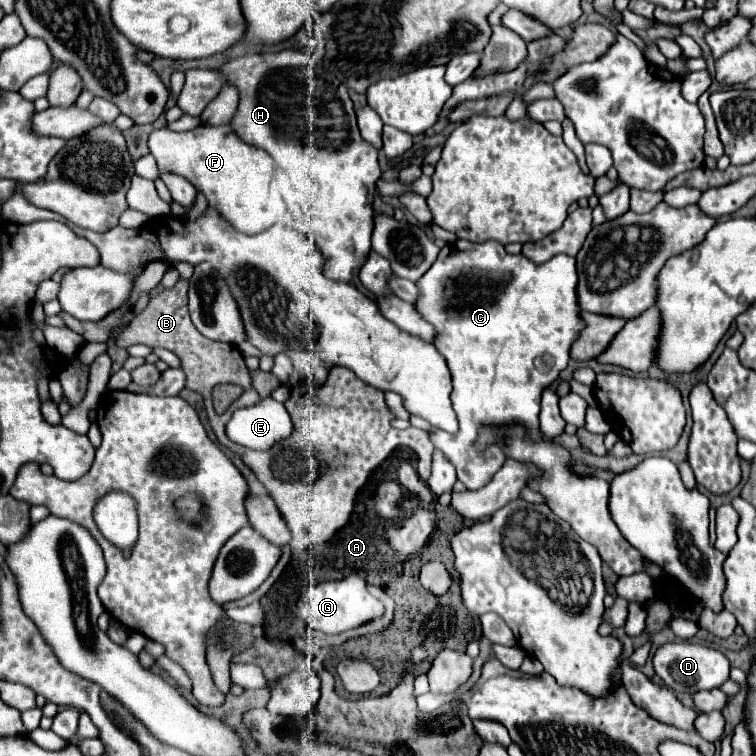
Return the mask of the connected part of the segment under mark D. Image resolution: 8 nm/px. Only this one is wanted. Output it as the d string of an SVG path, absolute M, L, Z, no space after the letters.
M690 642L664 644L662 648L656 650L652 662L654 662L656 674L664 680L664 684L670 690L676 690L676 692L682 692L682 694L694 694L694 692L700 692L700 690L720 688L730 676L728 658L722 652L712 650L708 646L702 646L702 644L690 644Z

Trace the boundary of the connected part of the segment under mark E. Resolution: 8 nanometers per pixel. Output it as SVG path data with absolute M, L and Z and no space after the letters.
M268 396L250 408L236 410L226 432L240 446L264 450L288 438L292 434L292 422L284 404Z

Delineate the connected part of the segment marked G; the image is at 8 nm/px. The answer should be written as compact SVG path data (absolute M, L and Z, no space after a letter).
M348 576L342 580L330 580L322 582L314 588L310 588L302 598L300 598L300 618L302 622L312 628L320 630L326 634L340 634L346 630L352 630L356 626L362 626L364 622L382 616L384 606L380 600L376 600L368 590L366 590L366 580L360 576Z

